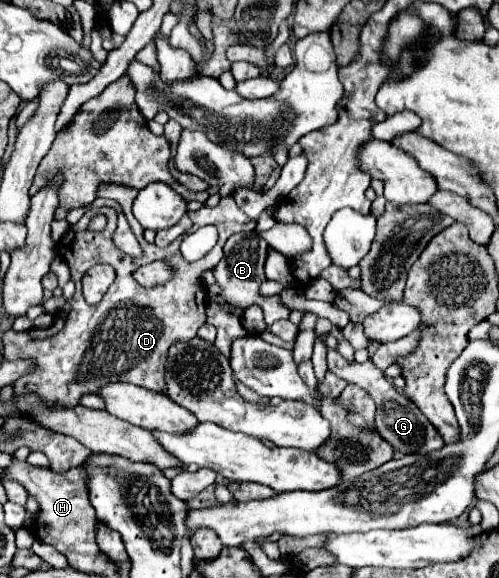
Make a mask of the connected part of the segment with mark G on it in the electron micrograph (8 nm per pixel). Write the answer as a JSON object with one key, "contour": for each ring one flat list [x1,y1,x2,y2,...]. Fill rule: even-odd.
{"contour":[[337,350,327,352,327,362,329,362,329,370,333,374,337,374,339,378,347,380,349,384,357,384,359,388,367,390,373,400,377,402,377,414,375,414,375,426,379,430,379,434,395,448,401,450,403,454,411,454,411,452,433,452,443,448,443,438,439,436,439,432,435,430,435,426,423,416,423,412,403,394,399,394,391,382,385,380,385,376,381,374,381,370,373,364,373,362,365,362,365,364,357,364,357,362,347,362]]}

